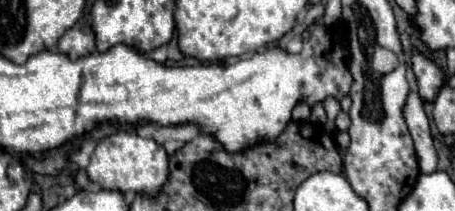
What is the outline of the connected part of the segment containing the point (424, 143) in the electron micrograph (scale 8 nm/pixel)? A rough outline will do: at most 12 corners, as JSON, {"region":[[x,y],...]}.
{"region":[[409,92],[403,116],[415,142],[419,168],[437,170],[429,120],[417,92]]}

